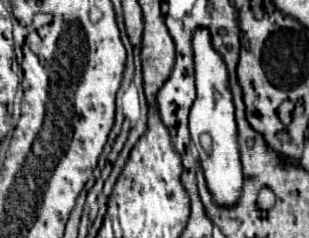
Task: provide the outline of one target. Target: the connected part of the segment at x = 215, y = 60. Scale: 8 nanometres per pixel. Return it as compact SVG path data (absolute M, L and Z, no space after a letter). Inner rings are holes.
M198 28L192 40L194 46L194 64L196 64L196 100L190 110L190 138L196 144L206 186L212 194L214 202L218 206L230 208L238 202L242 194L242 166L240 166L240 152L238 152L238 134L236 134L236 122L234 122L234 104L232 94L228 90L228 70L222 60L222 56L212 48L210 44L210 32L204 28ZM202 134L212 136L212 152L206 154L200 146Z

